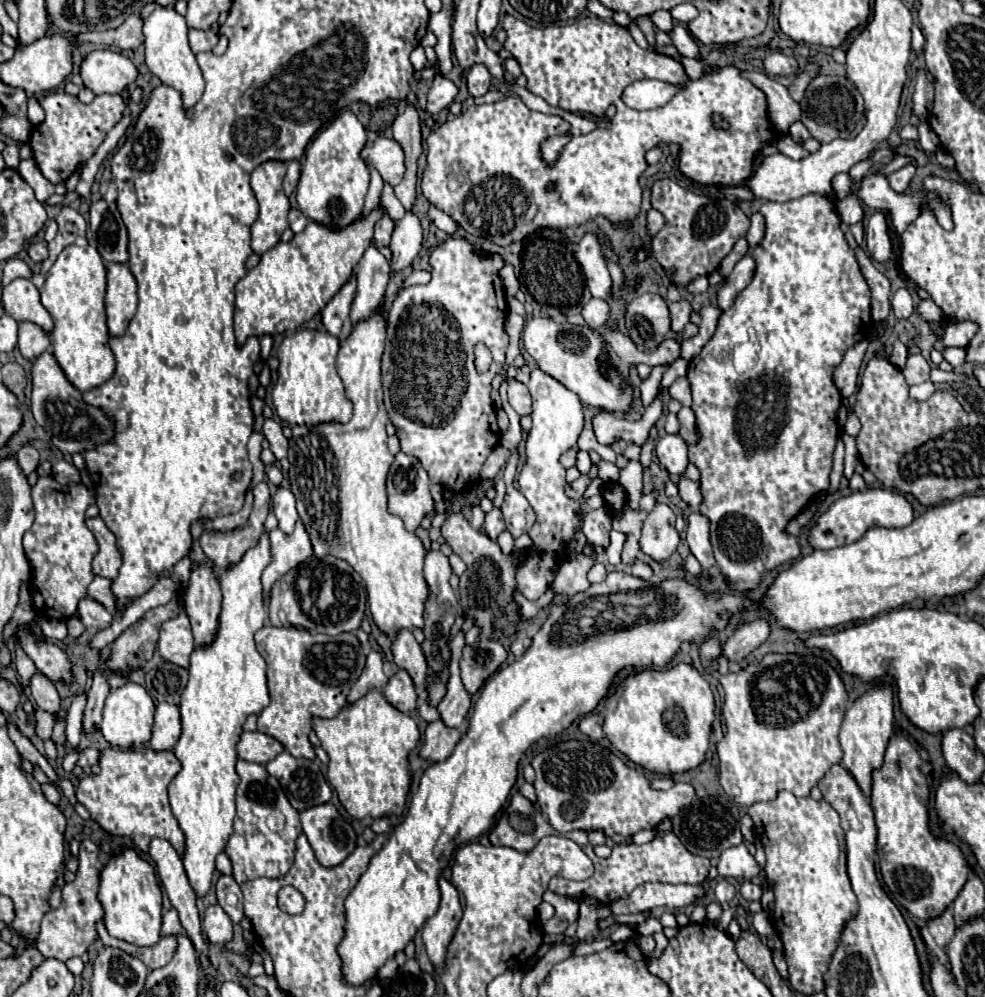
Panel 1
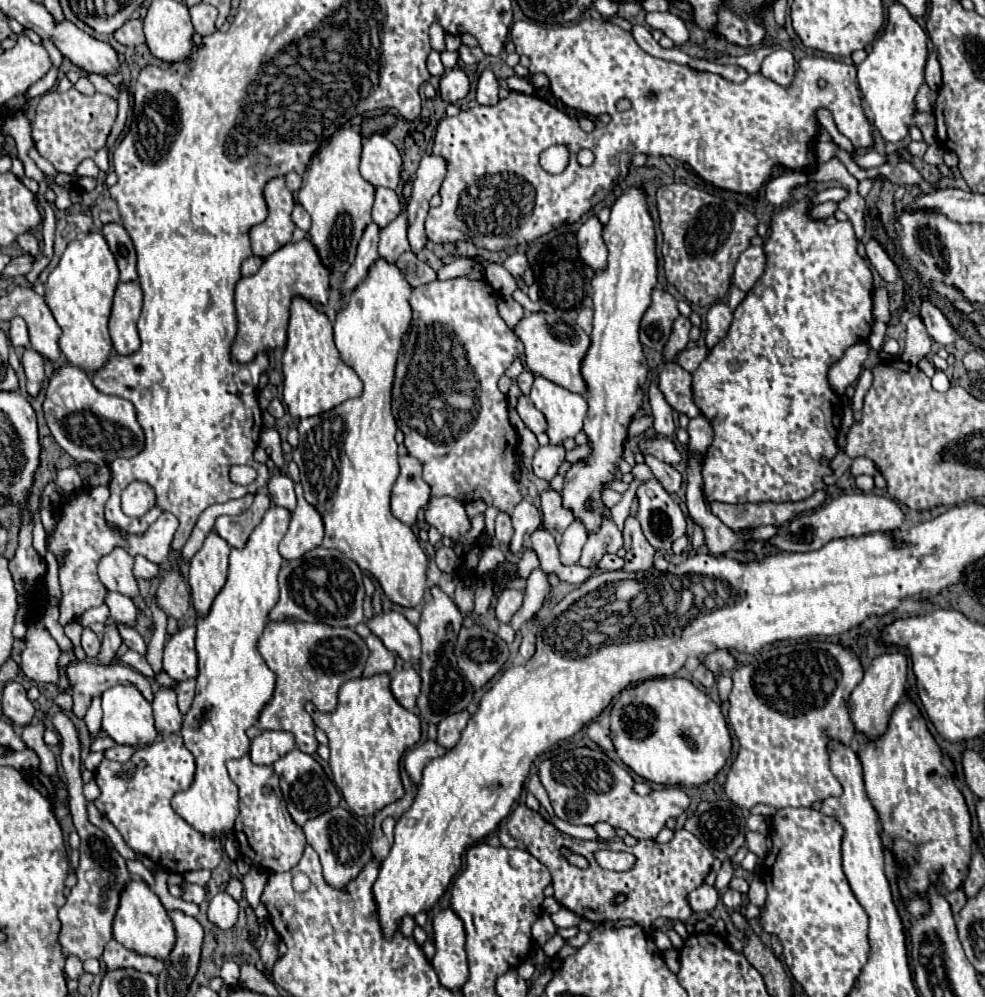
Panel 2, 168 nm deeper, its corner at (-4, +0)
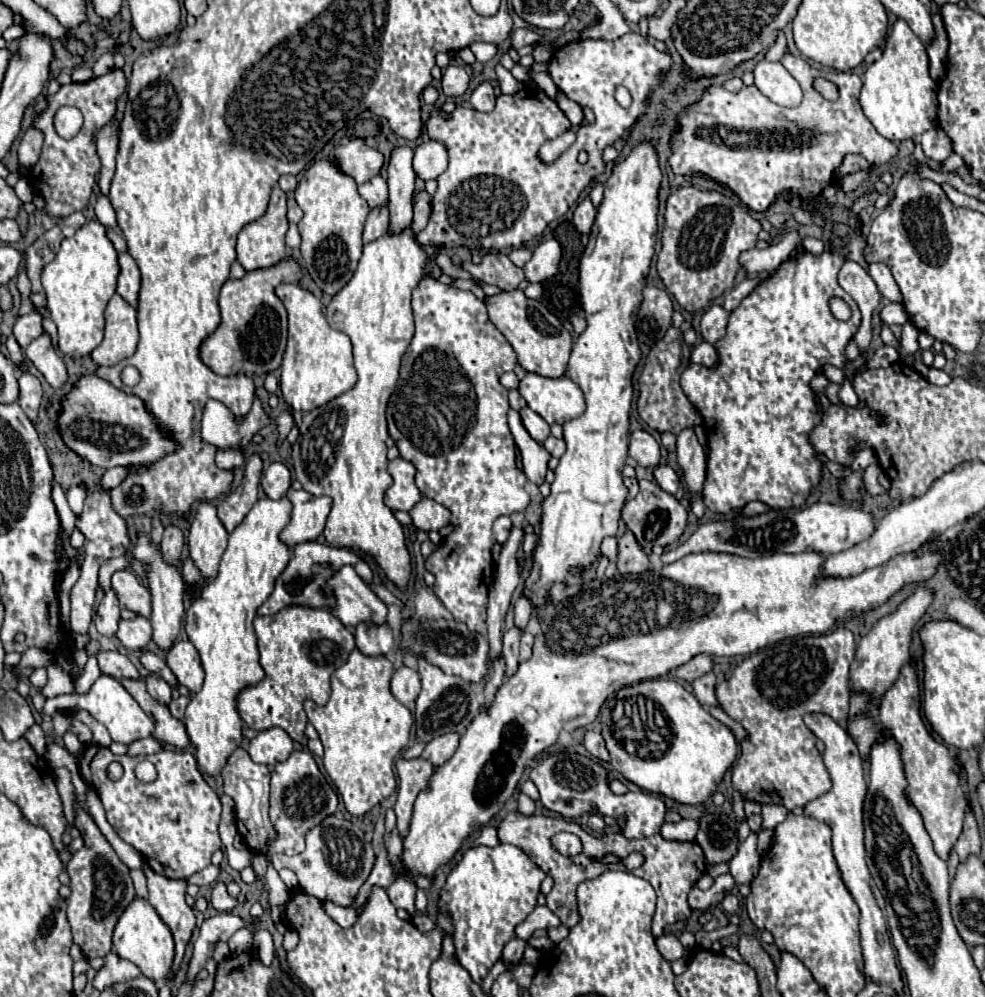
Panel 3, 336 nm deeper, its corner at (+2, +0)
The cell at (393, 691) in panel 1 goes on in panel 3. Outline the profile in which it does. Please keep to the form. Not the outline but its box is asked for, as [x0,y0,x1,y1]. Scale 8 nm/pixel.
[392,665,420,705]

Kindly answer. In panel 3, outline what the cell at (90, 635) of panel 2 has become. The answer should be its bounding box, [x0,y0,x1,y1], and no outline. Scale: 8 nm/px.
[96,651,140,677]

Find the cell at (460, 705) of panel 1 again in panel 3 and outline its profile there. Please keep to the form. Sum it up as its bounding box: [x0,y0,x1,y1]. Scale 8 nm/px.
[422,733,458,765]

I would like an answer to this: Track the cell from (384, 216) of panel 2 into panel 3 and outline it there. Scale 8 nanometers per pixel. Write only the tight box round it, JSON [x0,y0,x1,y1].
[358,175,388,209]

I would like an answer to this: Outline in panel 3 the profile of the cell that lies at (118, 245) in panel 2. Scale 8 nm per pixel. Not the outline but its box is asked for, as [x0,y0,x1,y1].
[118,253,140,305]

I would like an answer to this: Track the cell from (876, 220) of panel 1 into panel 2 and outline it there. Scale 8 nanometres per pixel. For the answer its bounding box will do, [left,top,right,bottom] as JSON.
[866,239,898,283]

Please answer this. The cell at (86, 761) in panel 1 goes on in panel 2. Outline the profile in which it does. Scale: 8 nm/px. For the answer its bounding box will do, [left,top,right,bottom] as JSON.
[106,745,136,763]

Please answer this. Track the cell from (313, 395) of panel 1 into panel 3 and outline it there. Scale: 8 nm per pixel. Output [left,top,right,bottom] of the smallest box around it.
[276,283,358,413]

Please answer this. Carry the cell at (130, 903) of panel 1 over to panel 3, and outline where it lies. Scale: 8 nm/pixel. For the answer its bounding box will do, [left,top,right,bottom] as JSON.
[112,897,174,981]

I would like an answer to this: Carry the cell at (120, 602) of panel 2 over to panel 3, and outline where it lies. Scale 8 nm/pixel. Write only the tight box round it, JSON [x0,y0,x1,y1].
[116,617,152,651]

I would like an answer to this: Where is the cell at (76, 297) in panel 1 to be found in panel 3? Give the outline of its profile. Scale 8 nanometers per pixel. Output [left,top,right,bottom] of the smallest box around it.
[42,221,118,359]

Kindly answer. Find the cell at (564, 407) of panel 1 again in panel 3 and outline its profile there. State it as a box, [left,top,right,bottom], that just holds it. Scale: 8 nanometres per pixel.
[518,373,586,425]

